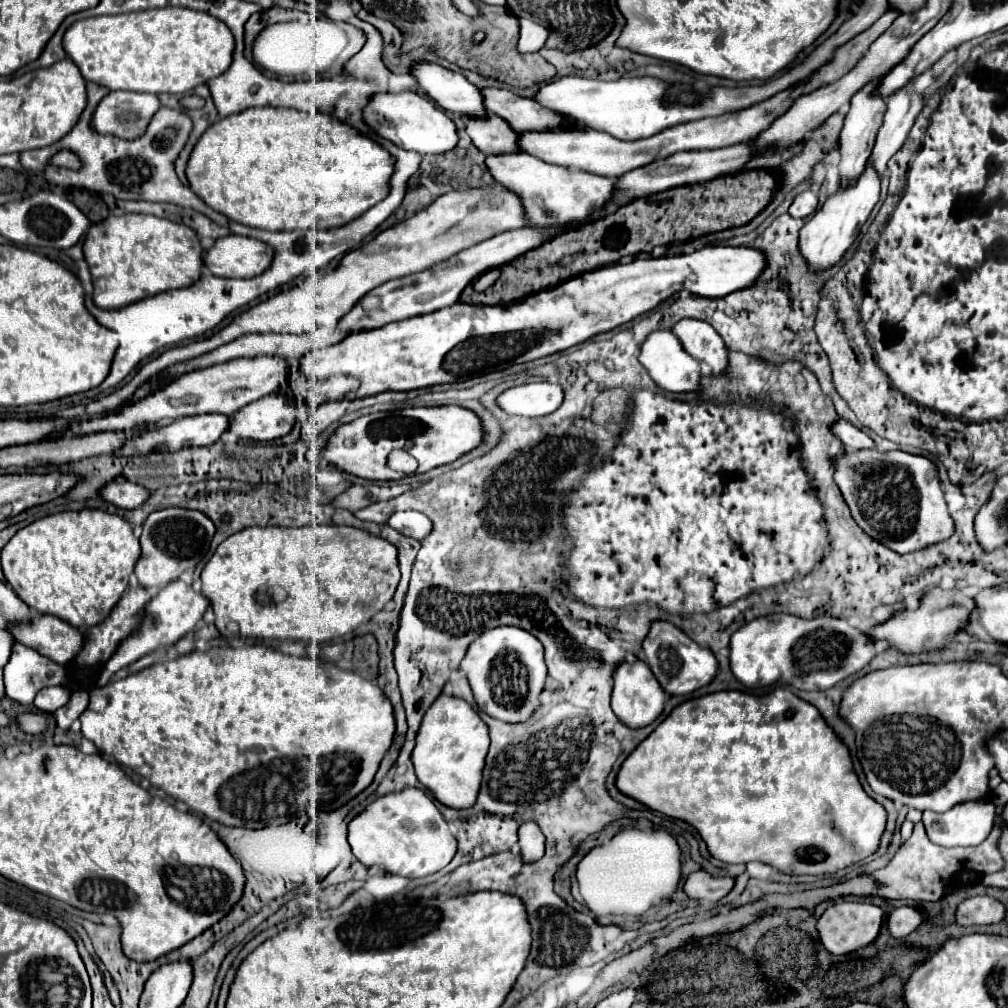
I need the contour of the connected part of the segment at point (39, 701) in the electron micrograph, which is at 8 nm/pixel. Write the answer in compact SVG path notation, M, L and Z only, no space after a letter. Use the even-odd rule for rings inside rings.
M55 685L55 687L43 687L43 691L39 691L39 695L35 697L35 707L47 713L57 711L59 707L63 707L71 697L71 691L63 685Z

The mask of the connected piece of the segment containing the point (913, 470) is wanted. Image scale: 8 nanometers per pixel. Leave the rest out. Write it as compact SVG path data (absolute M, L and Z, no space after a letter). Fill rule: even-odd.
M863 449L835 455L835 483L857 525L895 553L919 551L953 535L941 481L933 461L905 451Z

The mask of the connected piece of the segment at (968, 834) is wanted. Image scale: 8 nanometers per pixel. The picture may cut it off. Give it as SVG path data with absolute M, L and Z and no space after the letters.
M993 801L959 803L947 813L923 811L923 825L929 839L941 847L969 847L987 839L989 827L995 823Z

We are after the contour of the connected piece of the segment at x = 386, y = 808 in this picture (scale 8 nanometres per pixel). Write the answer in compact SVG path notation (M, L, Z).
M405 787L371 801L349 823L347 841L353 855L367 867L383 865L401 877L427 877L443 869L455 855L457 841L445 819L423 789Z

